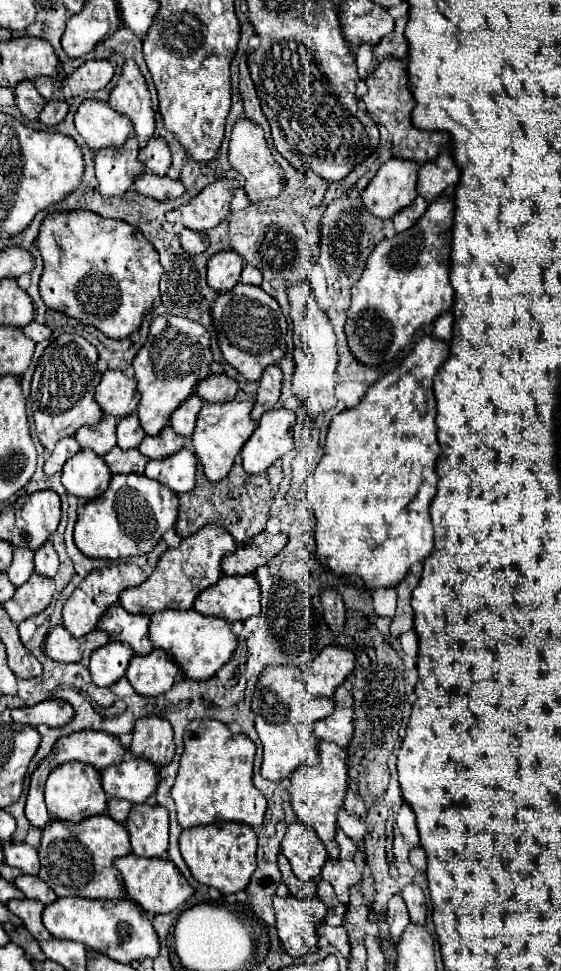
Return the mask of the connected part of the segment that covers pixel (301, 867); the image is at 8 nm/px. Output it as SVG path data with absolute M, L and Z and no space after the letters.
M299 820L287 828L281 850L291 862L293 874L303 882L319 878L323 864L331 857L327 848L323 848L317 832Z

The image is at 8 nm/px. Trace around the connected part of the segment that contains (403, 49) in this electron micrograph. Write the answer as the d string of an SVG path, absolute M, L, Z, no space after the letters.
M403 16L399 22L395 20L395 30L391 34L387 34L383 40L379 40L379 44L375 44L373 54L375 54L377 60L383 60L387 56L395 56L395 58L401 58L401 60L407 58L409 44L407 44L407 38L403 34L407 20L409 20L407 16Z

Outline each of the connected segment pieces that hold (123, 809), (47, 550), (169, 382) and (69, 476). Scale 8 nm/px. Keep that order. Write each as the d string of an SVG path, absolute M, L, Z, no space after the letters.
M109 800L107 804L107 814L117 822L125 822L129 810L131 810L131 804L127 804L127 800Z
M47 540L47 544L43 544L43 548L35 550L35 572L41 574L41 576L53 578L57 568L59 568L57 552L55 552L53 544Z
M157 316L151 322L149 336L133 360L135 380L141 392L137 416L145 434L151 434L153 442L157 442L153 446L145 446L145 444L139 446L139 450L145 456L163 458L181 448L191 448L191 438L175 434L173 428L167 424L169 424L173 410L181 406L183 400L187 400L195 392L195 384L209 376L211 360L213 358L211 358L211 348L209 348L209 332L201 324L191 322L187 318L179 318L179 316L171 316L171 318Z
M83 448L63 466L61 482L69 494L77 498L97 498L101 496L111 480L111 470L103 464L103 458L95 456L95 452Z

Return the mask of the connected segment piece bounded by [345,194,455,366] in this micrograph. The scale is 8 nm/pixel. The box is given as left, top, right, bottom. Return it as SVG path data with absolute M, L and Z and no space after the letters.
M445 194L439 196L407 232L381 240L371 252L359 282L351 288L353 302L345 322L349 348L363 364L389 362L421 326L451 310L455 298L449 282L453 210L453 200Z

